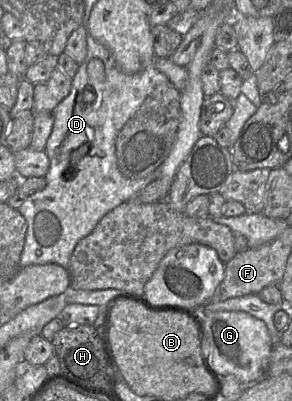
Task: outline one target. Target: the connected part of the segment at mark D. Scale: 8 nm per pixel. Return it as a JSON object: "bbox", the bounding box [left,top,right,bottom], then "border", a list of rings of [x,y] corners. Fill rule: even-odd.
{"bbox":[18,33,168,271],"border":[[[89,33],[86,37],[86,58],[78,67],[72,78],[70,93],[57,105],[53,111],[54,124],[47,141],[45,153],[50,160],[49,170],[45,176],[46,187],[27,197],[18,209],[27,223],[25,245],[20,259],[20,268],[31,265],[58,264],[68,271],[70,257],[77,243],[96,227],[98,222],[112,209],[130,200],[148,184],[160,178],[159,167],[141,179],[129,179],[119,170],[115,153],[115,140],[125,123],[138,111],[146,97],[153,89],[168,83],[166,75],[159,72],[154,65],[148,66],[136,74],[125,74],[117,66],[109,50],[97,42]],[[93,59],[100,59],[105,69],[105,79],[96,84],[93,89],[95,100],[91,104],[84,104],[83,91],[91,87],[88,83],[88,64]]]}

